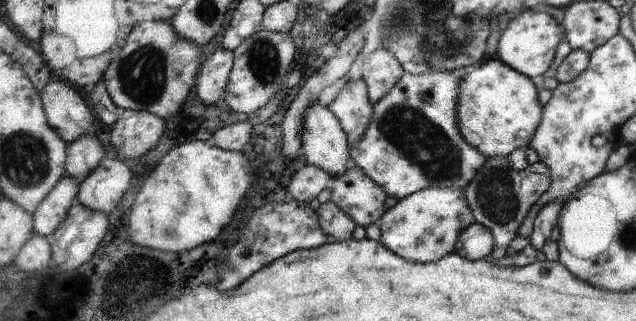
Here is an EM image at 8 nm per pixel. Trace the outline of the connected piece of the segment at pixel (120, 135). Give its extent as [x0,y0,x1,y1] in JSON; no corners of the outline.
[113,111,167,163]

